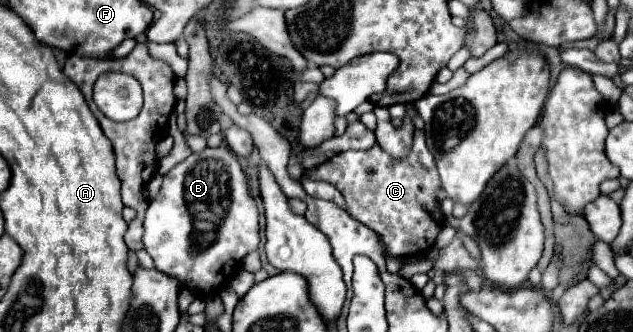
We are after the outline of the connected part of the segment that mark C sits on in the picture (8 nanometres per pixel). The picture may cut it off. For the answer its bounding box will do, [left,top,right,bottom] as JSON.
[305,129,443,257]

